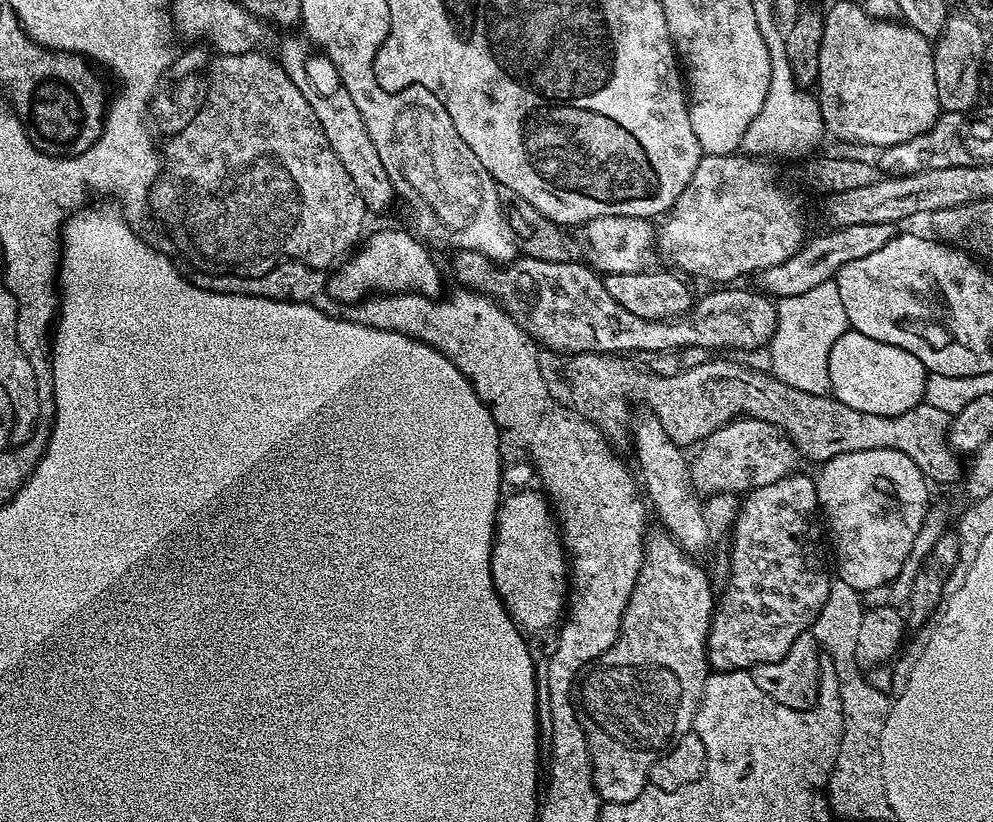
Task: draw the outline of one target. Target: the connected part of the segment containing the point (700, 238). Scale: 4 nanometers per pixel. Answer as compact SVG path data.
M747 154L730 156L701 155L694 178L668 209L658 228L658 252L669 260L673 269L689 277L717 280L720 286L736 282L739 276L761 273L778 262L786 262L805 243L804 220L800 208L780 189L776 172L769 161Z

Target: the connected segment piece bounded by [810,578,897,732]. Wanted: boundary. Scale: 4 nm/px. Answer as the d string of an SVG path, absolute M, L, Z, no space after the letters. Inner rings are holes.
M843 578L833 579L830 594L819 611L818 618L811 626L812 636L823 653L831 659L831 673L834 674L834 686L839 690L839 701L842 704L842 715L852 716L852 710L860 710L860 724L862 728L874 728L874 732L886 726L891 720L892 713L896 711L897 700L892 694L884 692L877 696L877 690L864 680L862 669L857 664L856 645L859 635L860 622L864 616L863 599L861 593L846 584Z

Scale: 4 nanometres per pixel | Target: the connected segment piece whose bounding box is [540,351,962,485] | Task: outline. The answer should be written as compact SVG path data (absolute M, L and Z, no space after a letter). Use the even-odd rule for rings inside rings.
M552 351L549 355L544 355L540 358L540 364L543 364L544 376L543 379L546 381L546 389L552 389L553 396L559 396L562 402L568 401L568 404L575 404L576 408L582 410L582 414L586 416L586 418L592 424L595 424L597 428L600 429L601 432L604 433L605 436L608 437L609 441L617 442L616 440L620 440L623 436L626 436L626 429L630 424L630 416L628 420L628 399L631 396L640 395L642 399L645 400L646 403L652 404L651 411L658 418L658 422L662 422L662 430L666 430L666 434L674 441L676 444L681 446L687 446L687 444L696 444L699 445L701 442L707 440L708 435L711 434L714 430L718 430L724 423L727 423L729 419L735 418L749 418L749 419L761 419L764 422L768 422L774 425L775 428L780 429L781 432L784 433L785 436L788 437L789 440L792 441L792 447L796 449L797 453L801 457L804 456L808 460L816 460L815 462L823 462L829 460L830 458L834 458L838 454L850 454L851 452L861 452L862 450L882 450L883 448L889 448L890 450L898 450L902 454L906 454L906 458L910 458L910 462L914 462L914 466L918 466L918 470L923 472L925 477L933 485L936 484L952 484L961 479L962 476L962 464L960 468L960 464L956 459L958 459L957 453L953 451L951 445L948 444L948 427L950 416L949 413L943 412L942 410L938 410L938 406L930 406L929 404L925 404L921 402L918 406L914 406L910 410L906 410L902 414L898 414L897 416L882 416L880 414L866 414L862 410L854 410L854 406L846 406L846 402L842 402L841 400L836 399L835 396L829 394L827 396L819 396L818 394L810 394L809 392L803 392L802 390L798 390L794 386L790 386L789 384L783 384L782 381L773 378L771 375L765 374L762 372L755 372L752 368L743 368L740 364L735 364L732 360L708 360L705 364L696 364L693 368L685 367L678 374L674 374L673 376L659 376L658 374L654 374L653 372L644 370L641 371L642 374L639 376L638 373L635 372L634 369L631 368L630 365L627 364L625 357L620 354L613 354L611 352L554 352Z

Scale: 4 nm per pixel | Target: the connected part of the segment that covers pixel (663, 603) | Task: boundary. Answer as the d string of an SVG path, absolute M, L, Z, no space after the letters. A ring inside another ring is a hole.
M659 530L647 537L644 542L644 564L638 574L638 582L630 594L630 602L626 606L626 614L622 618L620 636L602 654L588 665L578 684L578 691L575 693L576 717L580 719L582 730L586 734L586 742L590 746L590 758L592 759L592 784L596 788L596 793L604 804L625 804L634 802L642 790L649 787L650 781L648 772L654 766L654 762L659 756L664 755L673 744L678 743L687 732L693 731L696 718L696 708L704 696L704 682L710 675L710 665L708 663L708 630L712 624L714 613L714 598L712 602L712 588L708 582L708 576L695 564L689 553L667 531Z

